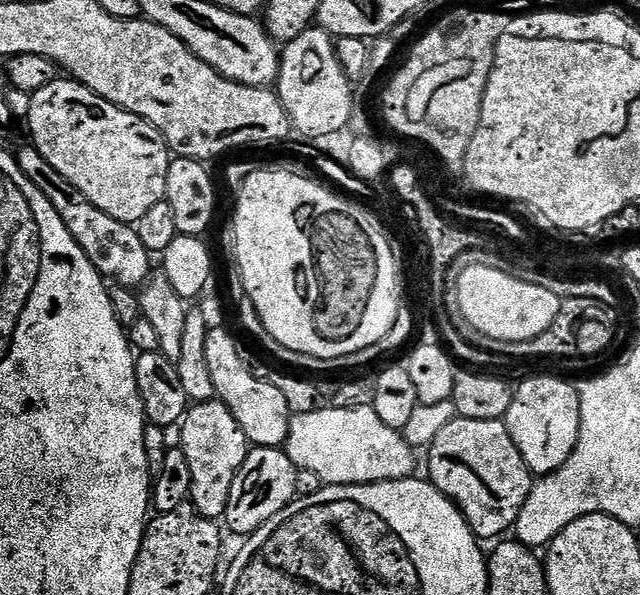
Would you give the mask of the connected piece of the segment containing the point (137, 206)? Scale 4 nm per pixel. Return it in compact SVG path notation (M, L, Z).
M71 78L51 80L42 90L32 93L30 114L26 117L28 132L32 135L31 147L42 154L66 182L74 185L84 197L98 210L110 214L123 224L135 225L160 200L165 199L166 174L170 163L170 149L164 136L154 126L129 112L123 112L118 106L106 102L86 86Z

